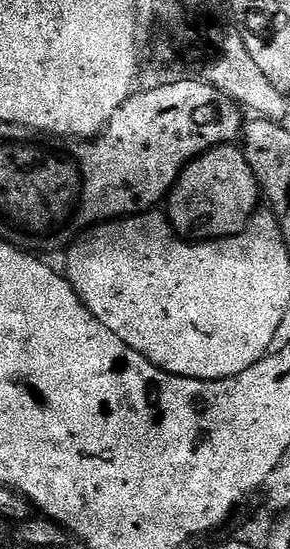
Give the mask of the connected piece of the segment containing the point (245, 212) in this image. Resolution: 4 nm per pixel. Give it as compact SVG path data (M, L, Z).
M233 143L218 145L181 170L167 198L168 205L167 220L178 237L194 243L215 241L218 237L240 233L250 217L258 212L259 186L240 148Z

